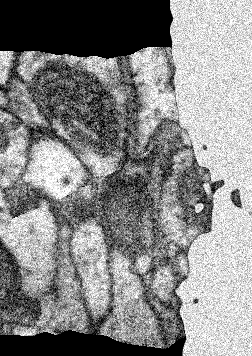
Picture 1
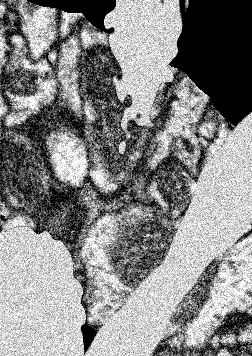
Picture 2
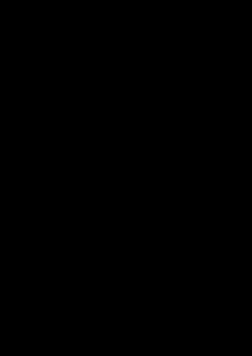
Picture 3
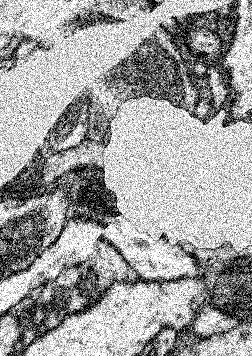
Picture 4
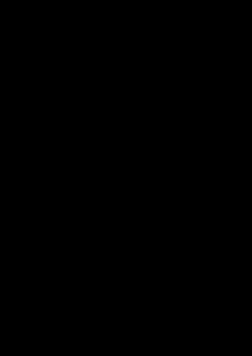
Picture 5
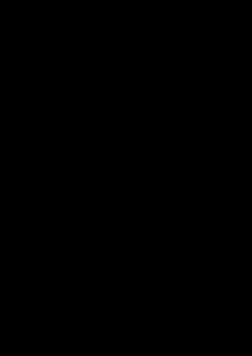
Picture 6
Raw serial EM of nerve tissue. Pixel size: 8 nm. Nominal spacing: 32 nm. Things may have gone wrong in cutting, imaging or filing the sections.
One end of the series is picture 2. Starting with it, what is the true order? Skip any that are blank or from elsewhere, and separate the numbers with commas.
2, 1, 4

